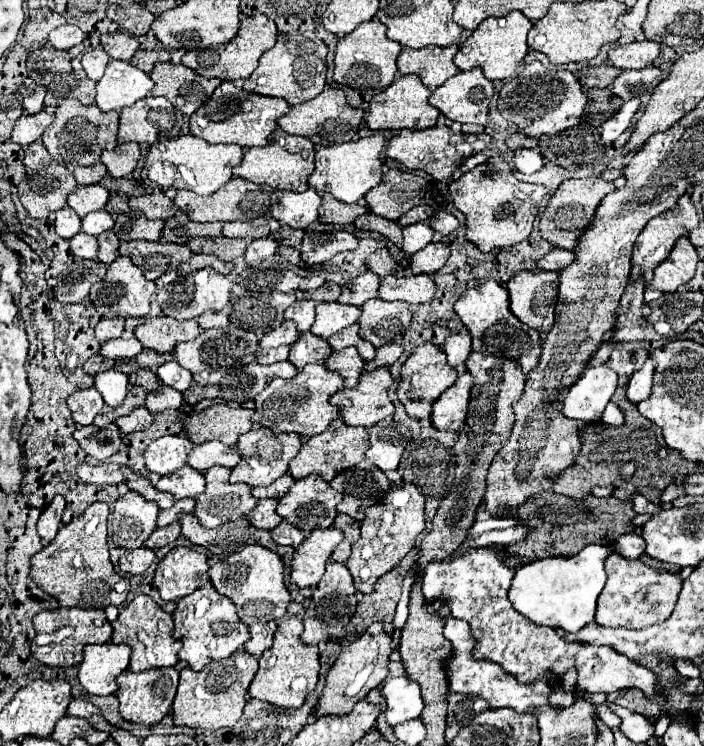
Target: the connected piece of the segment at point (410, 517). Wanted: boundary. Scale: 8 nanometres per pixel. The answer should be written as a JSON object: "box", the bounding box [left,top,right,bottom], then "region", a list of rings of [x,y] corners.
{"box":[346,484,424,594],"region":[[[414,484],[390,486],[386,500],[368,508],[366,520],[362,522],[362,536],[352,548],[352,556],[346,562],[346,568],[352,574],[354,588],[362,594],[370,594],[376,580],[390,572],[400,560],[412,550],[416,536],[424,530],[424,496]]]}

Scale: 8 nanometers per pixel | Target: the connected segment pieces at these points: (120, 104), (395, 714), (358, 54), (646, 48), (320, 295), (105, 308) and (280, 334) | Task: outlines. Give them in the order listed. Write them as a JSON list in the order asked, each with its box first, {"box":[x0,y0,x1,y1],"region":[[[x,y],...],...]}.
[{"box":[96,60,152,112],"region":[[[110,60],[96,86],[96,106],[104,112],[122,110],[150,94],[152,78],[124,60]]]},{"box":[382,676,424,726],"region":[[[408,676],[388,680],[382,688],[382,694],[386,698],[386,722],[390,726],[420,718],[424,710],[424,700],[420,694],[420,686]]]},{"box":[334,20,402,90],"region":[[[370,20],[364,22],[362,26],[358,26],[354,32],[346,34],[336,48],[336,56],[334,56],[334,80],[342,86],[348,88],[356,88],[356,90],[384,90],[386,86],[390,86],[396,78],[396,58],[400,54],[402,46],[394,40],[390,40],[386,36],[386,24],[382,24],[380,20]]]},{"box":[608,40,660,70],"region":[[[642,40],[642,42],[630,42],[624,46],[616,46],[608,52],[610,64],[616,68],[628,70],[628,68],[646,68],[654,64],[660,56],[660,44],[652,40]]]},{"box":[304,282,342,302],"region":[[[326,282],[324,286],[320,286],[318,290],[312,290],[312,292],[304,292],[306,298],[314,300],[314,302],[332,302],[332,300],[338,300],[342,288],[334,282]]]},{"box":[90,256,156,318],"region":[[[118,256],[110,264],[104,280],[92,286],[90,298],[92,298],[92,304],[96,306],[100,316],[108,316],[108,318],[114,318],[114,316],[146,318],[148,312],[150,312],[150,298],[152,298],[154,292],[156,292],[156,284],[146,280],[144,272],[128,256]]]},{"box":[260,320,300,348],"region":[[[284,320],[282,326],[274,328],[272,332],[264,334],[262,340],[260,340],[260,348],[278,348],[282,344],[294,344],[296,340],[300,338],[298,330],[296,330],[296,324],[292,320]]]}]

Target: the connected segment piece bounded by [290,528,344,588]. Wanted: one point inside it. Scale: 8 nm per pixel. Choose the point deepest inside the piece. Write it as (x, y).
(312, 555)

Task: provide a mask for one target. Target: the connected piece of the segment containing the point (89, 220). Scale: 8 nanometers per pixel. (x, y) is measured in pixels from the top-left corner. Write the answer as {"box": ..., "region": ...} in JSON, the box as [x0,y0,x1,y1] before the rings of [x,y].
{"box":[82,210,114,236],"region":[[[98,210],[98,212],[92,212],[90,216],[82,218],[82,230],[90,236],[100,236],[102,232],[112,230],[112,228],[114,228],[114,216],[106,210]]]}

